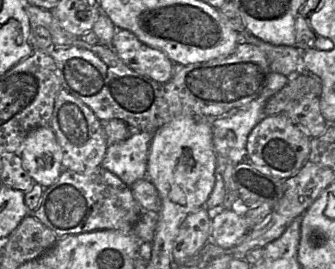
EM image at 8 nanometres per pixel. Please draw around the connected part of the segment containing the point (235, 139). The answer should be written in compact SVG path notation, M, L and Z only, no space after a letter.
M271 73L268 83L260 96L240 108L230 117L210 120L213 146L217 156L228 158L232 149L245 149L253 128L265 117L264 108L267 101L280 91L289 78L279 73Z

